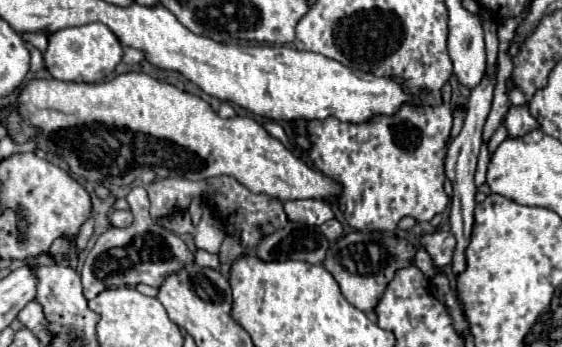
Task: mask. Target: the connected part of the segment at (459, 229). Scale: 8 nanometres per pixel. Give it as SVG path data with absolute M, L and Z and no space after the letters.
M487 77L475 87L471 89L471 97L469 97L469 105L467 105L467 115L465 115L465 123L461 133L453 139L453 143L447 149L445 155L445 175L453 185L453 195L451 195L451 217L449 217L449 225L451 225L451 233L457 239L457 247L453 253L453 275L461 275L467 269L467 259L465 259L465 249L469 247L471 241L471 229L473 229L473 221L475 221L475 183L473 183L473 175L475 175L475 167L477 167L477 157L479 157L479 149L483 145L481 139L481 131L483 131L483 123L489 115L491 109L491 99L493 99L493 85L495 85L495 77Z

